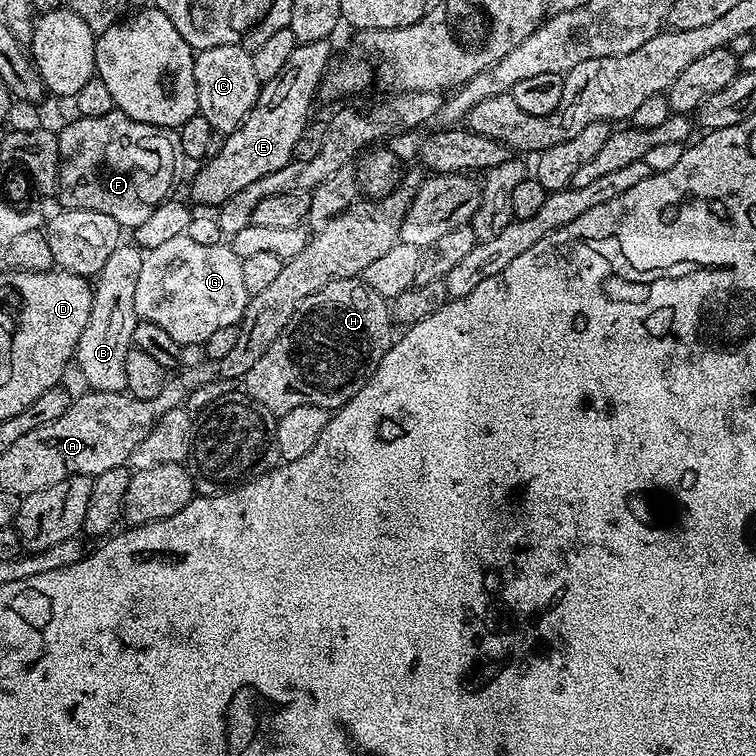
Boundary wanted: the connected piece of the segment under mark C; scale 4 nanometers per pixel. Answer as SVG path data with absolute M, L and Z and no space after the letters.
M243 43L231 44L230 46L210 46L199 49L195 53L194 62L194 82L196 83L196 107L199 115L210 122L213 132L223 132L225 134L238 130L248 119L250 110L256 105L257 98L260 97L262 81L258 74L254 74L254 62L252 53L245 50Z

